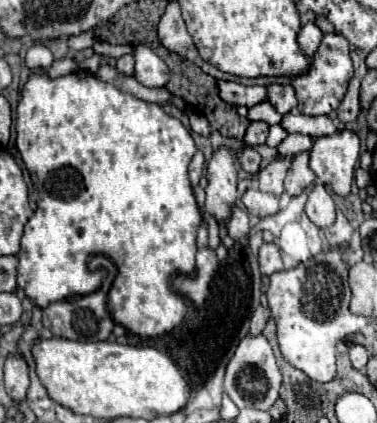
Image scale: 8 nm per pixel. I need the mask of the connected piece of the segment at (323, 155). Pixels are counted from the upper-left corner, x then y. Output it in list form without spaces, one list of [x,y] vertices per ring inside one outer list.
[[[339,130],[333,136],[321,136],[321,138],[317,138],[317,148],[311,148],[309,168],[337,196],[347,196],[351,192],[353,170],[355,170],[357,160],[359,160],[359,138],[357,138],[357,134],[351,132],[351,130]]]

